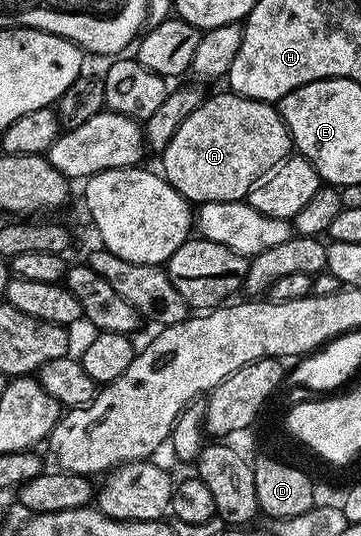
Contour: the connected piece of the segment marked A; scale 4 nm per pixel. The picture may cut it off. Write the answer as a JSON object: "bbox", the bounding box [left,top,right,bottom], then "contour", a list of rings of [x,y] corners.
{"bbox":[160,91,292,203],"contour":[[[223,91],[218,93],[215,97],[207,96],[200,107],[196,107],[196,111],[192,111],[192,115],[188,115],[188,119],[184,119],[184,123],[180,123],[180,127],[172,135],[172,139],[168,143],[168,147],[160,155],[162,161],[162,168],[160,173],[165,177],[168,184],[170,184],[176,191],[180,191],[180,195],[184,195],[187,201],[191,203],[201,203],[204,201],[240,201],[249,194],[250,190],[255,185],[259,184],[271,171],[278,168],[287,157],[291,156],[292,142],[290,139],[290,132],[284,123],[282,114],[278,112],[277,108],[271,102],[257,101],[256,99],[248,99],[242,97],[238,93]]]}

